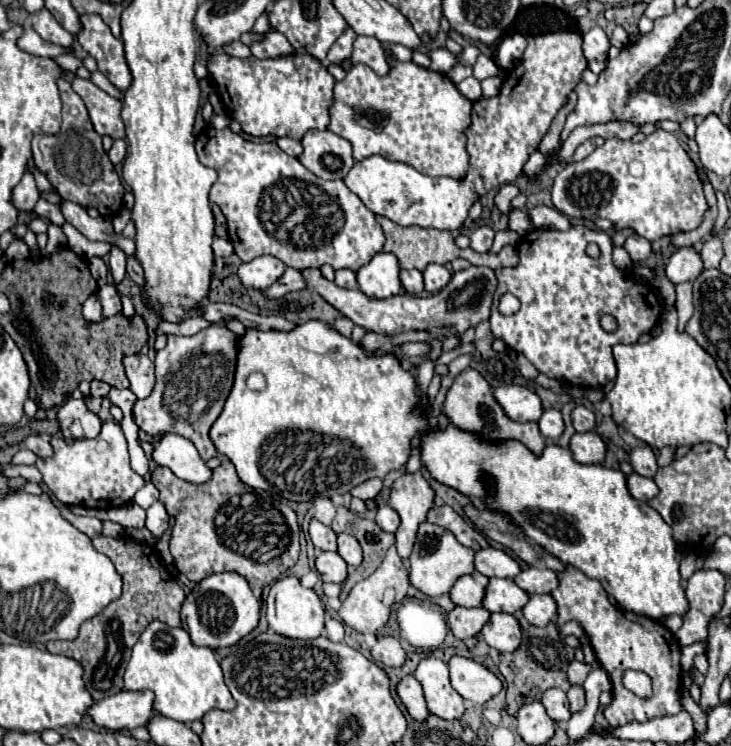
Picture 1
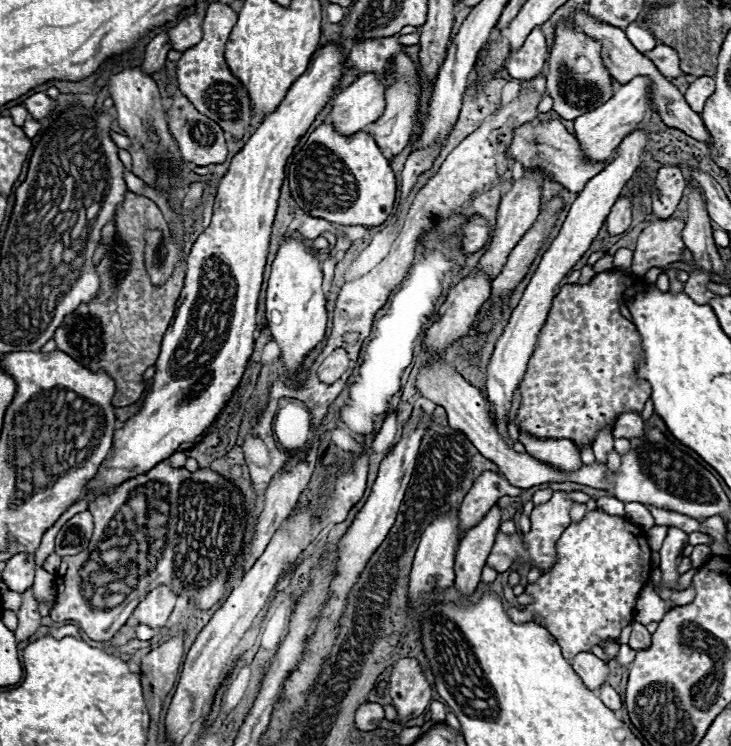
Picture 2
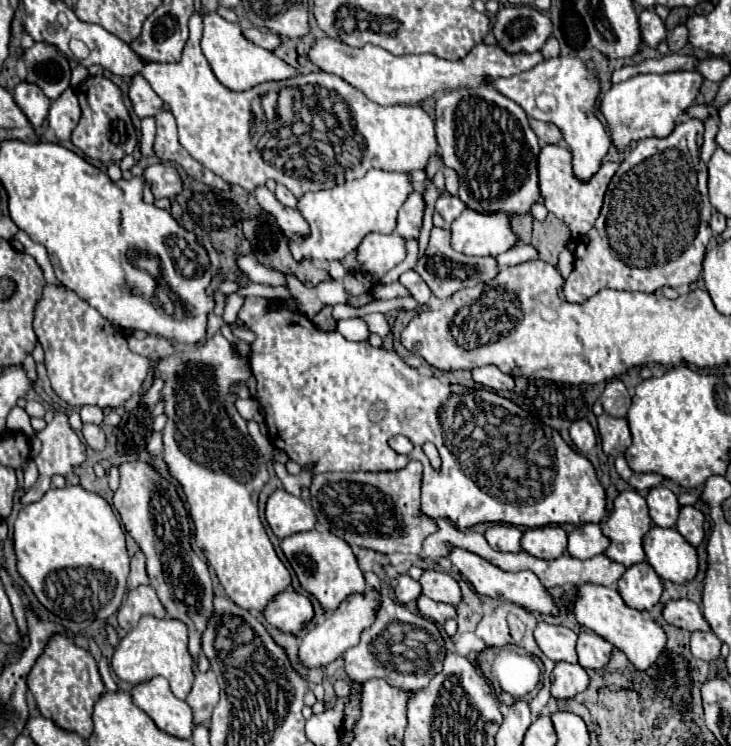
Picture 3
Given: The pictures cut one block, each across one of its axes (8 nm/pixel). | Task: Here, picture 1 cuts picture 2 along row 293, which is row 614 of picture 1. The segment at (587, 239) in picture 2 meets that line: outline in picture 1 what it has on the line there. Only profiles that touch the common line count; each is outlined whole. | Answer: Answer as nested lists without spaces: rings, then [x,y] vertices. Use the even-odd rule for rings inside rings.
[[[534,594],[522,608],[524,618],[534,626],[546,626],[556,616],[556,602],[550,594]]]

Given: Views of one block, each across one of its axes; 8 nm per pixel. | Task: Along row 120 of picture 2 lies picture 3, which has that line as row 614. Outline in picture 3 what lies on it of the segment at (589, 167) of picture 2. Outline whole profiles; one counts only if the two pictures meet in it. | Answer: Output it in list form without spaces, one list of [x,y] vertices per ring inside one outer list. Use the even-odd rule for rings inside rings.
[[[454,548],[450,552],[450,562],[456,566],[456,570],[472,582],[474,590],[482,596],[490,596],[490,598],[502,598],[502,600],[508,600],[512,602],[514,606],[520,606],[522,610],[526,612],[532,612],[532,614],[550,614],[550,616],[558,616],[560,614],[560,608],[556,604],[556,600],[552,598],[552,594],[542,586],[542,582],[538,580],[538,576],[530,570],[522,570],[522,572],[504,572],[500,570],[498,566],[492,566],[490,562],[486,562],[484,558],[472,554],[472,552],[466,552],[466,550],[460,550],[460,548]]]

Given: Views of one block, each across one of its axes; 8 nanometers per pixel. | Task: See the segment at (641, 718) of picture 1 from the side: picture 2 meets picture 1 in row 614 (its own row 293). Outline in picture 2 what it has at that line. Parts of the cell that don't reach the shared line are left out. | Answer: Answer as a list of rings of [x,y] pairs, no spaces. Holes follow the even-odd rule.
[[[620,270],[600,272],[600,274],[596,274],[588,284],[584,284],[584,286],[564,284],[564,286],[560,288],[560,292],[556,294],[554,304],[552,304],[552,308],[550,308],[548,320],[546,320],[540,336],[538,336],[536,350],[534,350],[534,354],[532,354],[530,360],[528,360],[528,368],[526,368],[524,380],[522,380],[522,384],[520,384],[522,402],[520,402],[520,410],[518,410],[518,418],[516,418],[516,424],[520,426],[520,430],[532,432],[532,436],[544,436],[544,438],[570,438],[570,440],[574,440],[574,442],[582,448],[582,446],[592,444],[594,438],[596,438],[596,434],[598,434],[610,420],[618,418],[618,416],[624,414],[624,412],[632,412],[632,410],[634,410],[634,412],[642,412],[642,408],[644,408],[644,404],[646,404],[646,400],[650,398],[650,392],[652,392],[652,390],[650,390],[650,384],[648,384],[646,380],[640,380],[640,378],[638,378],[638,364],[642,362],[642,340],[640,340],[640,334],[638,334],[636,326],[622,316],[620,304],[622,304],[622,302],[626,304],[626,302],[632,300],[638,292],[644,292],[644,290],[646,290],[646,280],[644,280],[644,278],[638,278],[638,276],[634,276],[634,274],[628,276],[628,274],[620,272]]]

